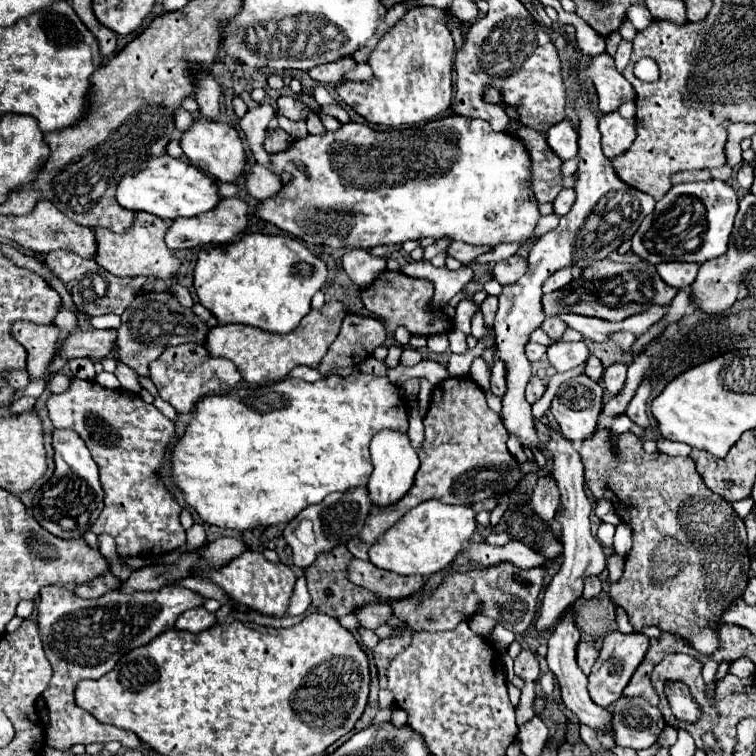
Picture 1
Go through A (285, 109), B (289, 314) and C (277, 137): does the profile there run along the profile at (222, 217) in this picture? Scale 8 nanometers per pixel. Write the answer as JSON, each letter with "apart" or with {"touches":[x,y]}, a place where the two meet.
{"A":"apart","B":{"touches":[221,244]},"C":"apart"}

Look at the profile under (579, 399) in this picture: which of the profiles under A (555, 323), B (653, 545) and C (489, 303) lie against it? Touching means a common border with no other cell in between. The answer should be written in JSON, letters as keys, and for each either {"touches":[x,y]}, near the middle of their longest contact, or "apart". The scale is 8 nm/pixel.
{"A":"apart","B":{"touches":[588,437]},"C":"apart"}

